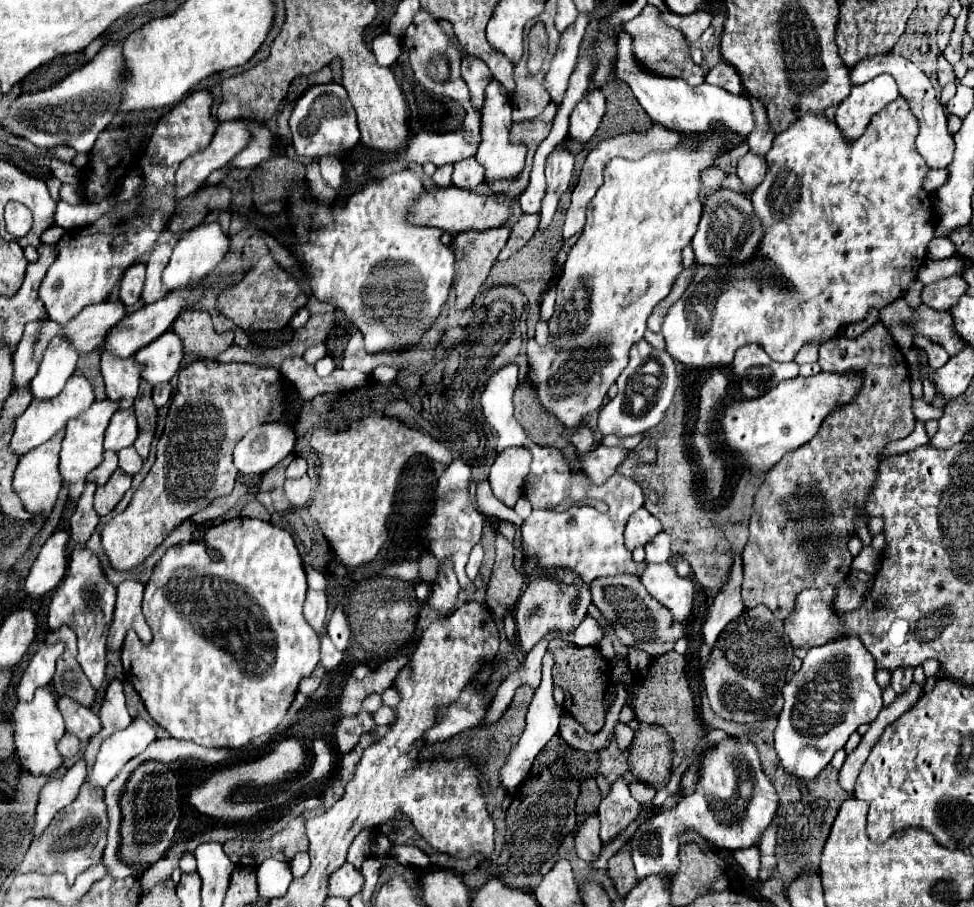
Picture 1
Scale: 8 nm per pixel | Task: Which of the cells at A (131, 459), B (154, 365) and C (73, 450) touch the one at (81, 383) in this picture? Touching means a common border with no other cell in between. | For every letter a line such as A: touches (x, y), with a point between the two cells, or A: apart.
A: apart
B: apart
C: touches (79, 413)

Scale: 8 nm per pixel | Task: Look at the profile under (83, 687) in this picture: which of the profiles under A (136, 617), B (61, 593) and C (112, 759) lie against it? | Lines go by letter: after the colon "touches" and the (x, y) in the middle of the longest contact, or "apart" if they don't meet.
A: apart
B: touches (77, 653)
C: apart

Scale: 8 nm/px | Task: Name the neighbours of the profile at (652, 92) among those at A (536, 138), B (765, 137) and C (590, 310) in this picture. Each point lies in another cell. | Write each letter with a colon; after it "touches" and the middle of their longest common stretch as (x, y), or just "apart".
A: apart
B: touches (752, 113)
C: touches (713, 130)

